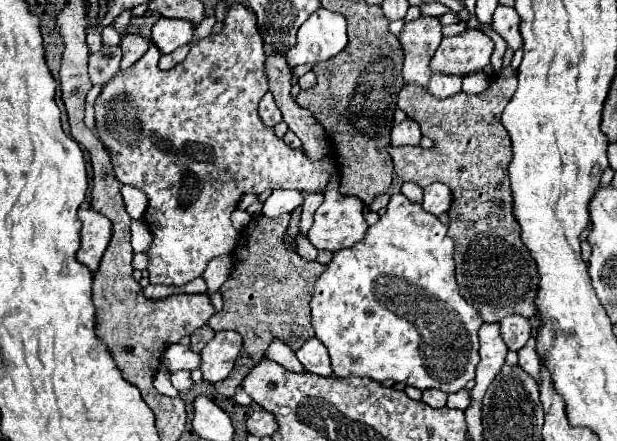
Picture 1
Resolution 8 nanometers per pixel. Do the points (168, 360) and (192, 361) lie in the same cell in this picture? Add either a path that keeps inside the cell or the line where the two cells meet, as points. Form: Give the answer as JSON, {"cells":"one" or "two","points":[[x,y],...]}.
{"cells":"one","points":[[180,358]]}

